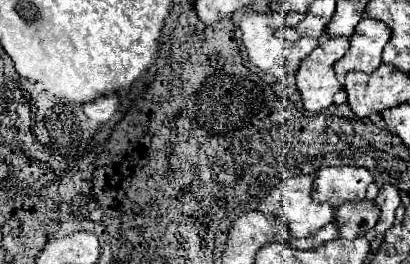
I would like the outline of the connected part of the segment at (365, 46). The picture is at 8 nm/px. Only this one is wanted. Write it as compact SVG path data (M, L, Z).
M362 18L356 26L356 34L350 40L350 50L334 66L338 78L352 72L374 72L380 66L382 48L390 40L390 28L384 22Z

